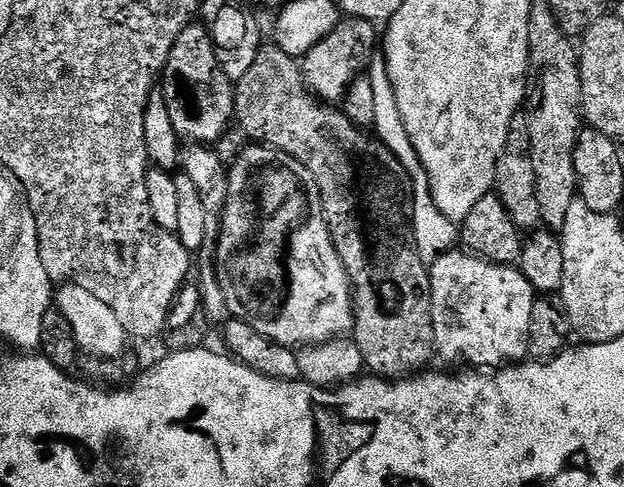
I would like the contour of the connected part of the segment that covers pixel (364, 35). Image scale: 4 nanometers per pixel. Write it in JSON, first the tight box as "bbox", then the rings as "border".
{"bbox":[301,17,377,103],"border":[[[348,17],[340,20],[337,27],[333,27],[333,31],[329,31],[329,35],[325,35],[325,39],[321,39],[321,43],[317,43],[317,47],[313,47],[313,51],[309,51],[301,58],[301,68],[303,78],[307,80],[307,87],[324,103],[342,102],[345,91],[349,86],[368,72],[372,61],[377,57],[377,26],[371,21],[365,19],[357,19],[356,17]]]}

